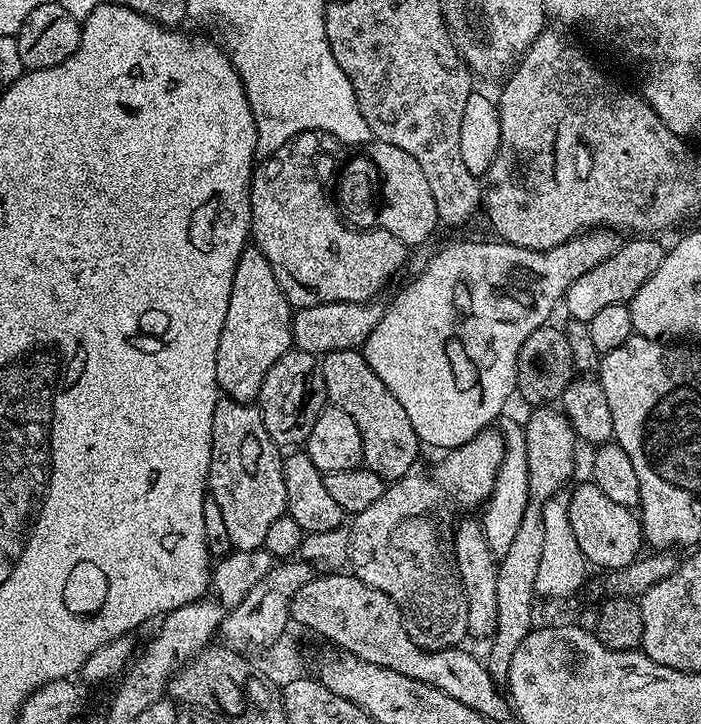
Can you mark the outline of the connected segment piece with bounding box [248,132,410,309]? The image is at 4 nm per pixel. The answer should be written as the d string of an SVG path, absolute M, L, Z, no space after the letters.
M303 132L287 140L268 160L257 163L252 174L252 207L251 239L255 247L266 254L266 262L270 262L270 270L274 270L274 278L278 278L278 286L286 294L293 309L306 306L318 306L326 302L358 302L371 301L392 279L396 271L408 260L410 248L386 230L375 227L371 230L357 230L342 219L334 207L333 197L324 189L320 176L316 173L316 164L328 164L331 160L339 161L345 155L345 145L329 132Z

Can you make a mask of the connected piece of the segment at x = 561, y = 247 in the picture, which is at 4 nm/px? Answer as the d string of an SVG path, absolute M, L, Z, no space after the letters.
M607 228L585 230L545 252L492 240L456 240L436 253L416 280L410 281L393 298L392 305L385 307L378 326L370 330L370 338L366 338L362 349L370 370L398 398L402 410L410 417L414 434L427 447L429 444L439 450L457 448L501 419L500 411L516 392L516 367L522 342L551 321L548 319L556 304L558 308L570 286L586 270L594 270L594 266L606 262L622 243L621 237Z

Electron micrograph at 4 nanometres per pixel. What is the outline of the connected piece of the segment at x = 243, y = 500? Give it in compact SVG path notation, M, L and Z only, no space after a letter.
M227 398L217 399L212 427L212 457L208 467L208 492L222 510L233 549L263 548L271 524L285 515L284 456L270 438L259 407Z

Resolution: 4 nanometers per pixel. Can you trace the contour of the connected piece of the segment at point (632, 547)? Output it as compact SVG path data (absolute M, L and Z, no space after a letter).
M591 482L578 485L566 503L570 527L574 529L574 538L578 538L578 550L582 550L589 565L619 570L633 564L641 555L640 547L645 547L646 541L639 515L633 509L610 502L610 498Z

